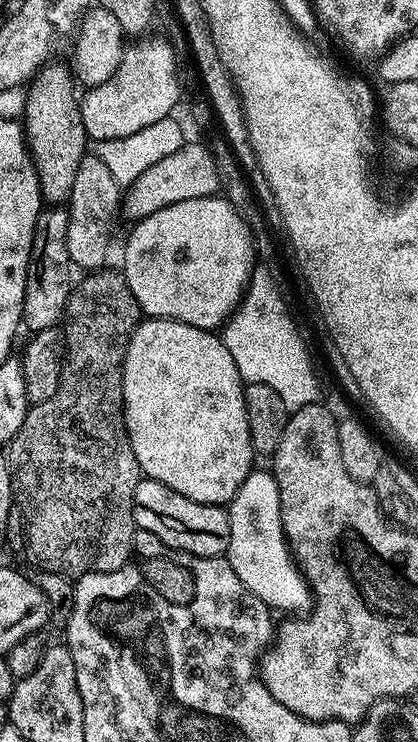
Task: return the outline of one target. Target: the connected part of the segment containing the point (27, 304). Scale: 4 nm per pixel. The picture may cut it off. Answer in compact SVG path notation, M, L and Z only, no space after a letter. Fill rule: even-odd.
M43 207L35 223L34 242L32 243L31 260L28 263L26 294L23 296L23 314L21 321L31 333L59 325L67 311L68 299L71 296L72 281L68 246L69 214L65 207Z

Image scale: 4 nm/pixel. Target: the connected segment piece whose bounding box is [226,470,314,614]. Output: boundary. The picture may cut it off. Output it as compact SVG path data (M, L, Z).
M253 470L248 473L248 477L242 482L242 486L238 490L236 497L227 505L226 511L228 517L230 518L230 546L226 553L226 559L230 562L230 566L234 570L234 574L238 574L238 578L242 578L242 582L249 588L252 593L263 602L263 604L268 605L269 609L277 610L276 608L281 608L284 612L296 612L292 614L300 614L304 607L311 605L314 600L314 592L310 587L308 581L305 579L304 573L298 567L292 549L288 545L288 538L284 534L284 522L282 520L282 510L280 509L280 491L278 490L278 482L276 477L272 475L271 471L264 470L264 472L259 472L259 470Z

